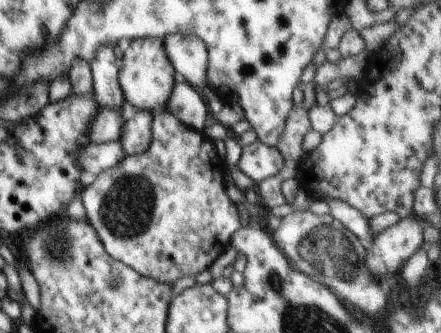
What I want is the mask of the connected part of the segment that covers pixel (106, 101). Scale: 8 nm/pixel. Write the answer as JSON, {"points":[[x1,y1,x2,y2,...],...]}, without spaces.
{"points":[[101,46,91,61,93,76,92,90,99,109,124,108,125,100,119,84,119,68,115,56,115,46]]}

